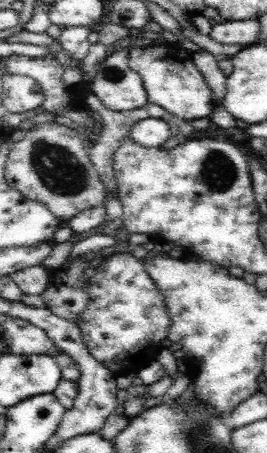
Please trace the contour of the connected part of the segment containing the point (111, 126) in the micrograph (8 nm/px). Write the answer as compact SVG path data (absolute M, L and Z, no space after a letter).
M89 94L88 98L85 100L85 109L97 112L101 116L101 133L96 140L93 147L88 149L89 159L97 170L99 177L105 183L105 190L107 194L107 199L110 198L109 194L117 191L117 181L114 176L114 159L117 150L121 148L121 144L125 142L125 138L130 136L130 130L133 124L143 120L144 118L159 118L164 119L167 113L163 108L146 104L143 108L135 108L135 110L123 110L123 112L116 112L115 110L108 110L102 103L101 100L94 94Z

